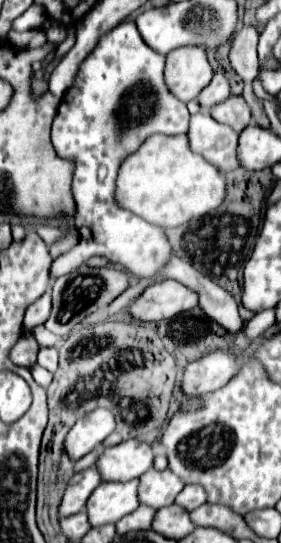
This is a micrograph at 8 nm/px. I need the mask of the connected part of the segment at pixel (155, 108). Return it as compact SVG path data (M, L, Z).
M124 20L110 32L102 34L94 50L84 58L74 78L72 88L66 92L58 106L58 114L52 122L52 144L62 158L70 158L76 162L72 194L78 206L78 214L74 224L80 232L80 242L66 254L58 256L50 266L50 284L62 274L72 272L84 264L90 256L106 256L112 264L120 264L136 278L150 278L150 280L164 280L160 274L168 260L172 258L172 248L166 240L162 228L156 228L142 220L140 216L120 208L114 200L114 186L116 186L116 172L124 160L124 156L132 154L150 134L186 134L188 132L188 108L184 102L176 100L166 84L164 84L164 56L154 52L142 40L134 20Z

